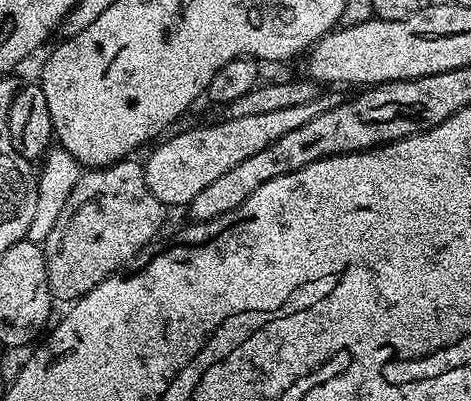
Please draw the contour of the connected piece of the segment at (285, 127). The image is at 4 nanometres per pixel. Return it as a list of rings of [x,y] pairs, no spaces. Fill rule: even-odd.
[[[324,91],[313,102],[305,102],[302,106],[289,106],[285,110],[272,110],[270,114],[249,114],[249,118],[220,119],[219,124],[207,124],[204,128],[191,128],[188,132],[177,133],[176,136],[168,135],[166,137],[168,140],[164,144],[156,143],[154,145],[156,148],[152,150],[151,157],[143,164],[145,182],[149,186],[149,190],[153,190],[153,194],[165,206],[171,206],[171,204],[190,205],[191,200],[197,198],[197,194],[201,194],[201,190],[205,190],[205,186],[209,186],[209,182],[221,178],[221,174],[225,174],[225,170],[233,170],[233,166],[237,166],[237,162],[245,162],[245,158],[253,158],[253,154],[257,154],[257,150],[265,150],[265,146],[277,142],[277,138],[282,138],[285,134],[290,134],[292,130],[305,126],[305,122],[313,122],[313,118],[317,118],[330,108],[339,105],[341,96],[335,92],[338,91]]]

